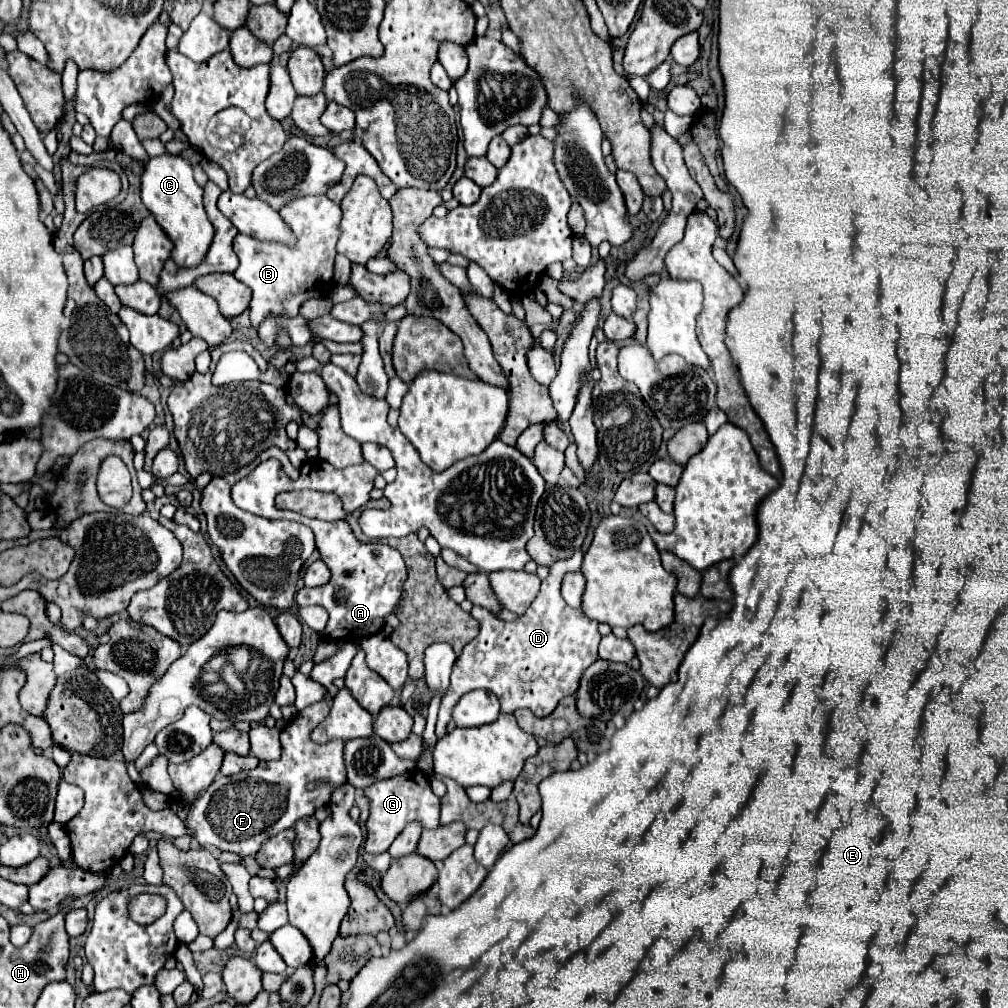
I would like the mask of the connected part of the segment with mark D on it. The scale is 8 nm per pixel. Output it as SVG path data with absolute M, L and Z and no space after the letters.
M581 551L565 561L553 563L549 577L541 581L541 591L529 609L513 623L501 621L487 609L473 607L471 615L481 623L479 635L465 645L461 657L457 659L451 685L441 699L439 717L435 725L437 741L445 737L447 723L451 721L451 711L457 701L475 689L487 689L497 695L501 703L501 713L513 713L521 707L531 709L537 717L547 717L553 713L557 703L577 693L581 675L593 661L597 661L597 645L601 635L597 631L597 621L589 619L583 609L571 609L561 597L561 581L569 571L579 571Z

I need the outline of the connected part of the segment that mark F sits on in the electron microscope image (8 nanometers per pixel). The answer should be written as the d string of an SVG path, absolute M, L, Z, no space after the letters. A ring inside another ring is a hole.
M319 701L303 711L297 713L297 717L281 731L281 757L277 761L259 761L259 765L253 771L237 773L237 775L217 775L215 781L191 803L189 815L185 823L193 829L195 839L201 845L215 845L221 851L231 851L241 857L255 855L259 847L275 837L277 833L293 827L299 819L311 817L317 809L327 807L331 803L333 789L339 785L347 783L347 771L345 771L345 761L343 761L343 747L345 741L335 739L325 745L317 745L309 741L309 725L319 725L325 717L329 715L329 703ZM309 783L317 783L315 789L309 789Z

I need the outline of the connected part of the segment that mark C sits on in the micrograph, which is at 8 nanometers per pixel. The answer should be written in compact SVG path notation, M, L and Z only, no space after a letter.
M165 153L161 157L153 157L145 165L145 173L143 173L141 181L143 181L141 199L143 199L145 207L153 213L159 227L173 241L171 259L175 261L175 265L179 269L197 267L203 261L203 257L211 245L213 225L209 223L207 213L203 209L203 203L201 203L203 189L195 183L189 161L181 159L179 155L169 155L169 153Z

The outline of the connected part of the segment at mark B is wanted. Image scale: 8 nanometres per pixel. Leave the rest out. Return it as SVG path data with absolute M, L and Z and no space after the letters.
M307 195L297 197L281 207L279 215L289 223L297 235L297 245L293 249L273 243L263 243L253 237L237 235L235 253L241 261L233 273L243 285L253 291L251 297L251 323L257 329L267 313L275 315L297 315L305 299L327 295L333 285L333 261L335 261L335 243L337 243L337 225L341 221L341 209L327 195Z

